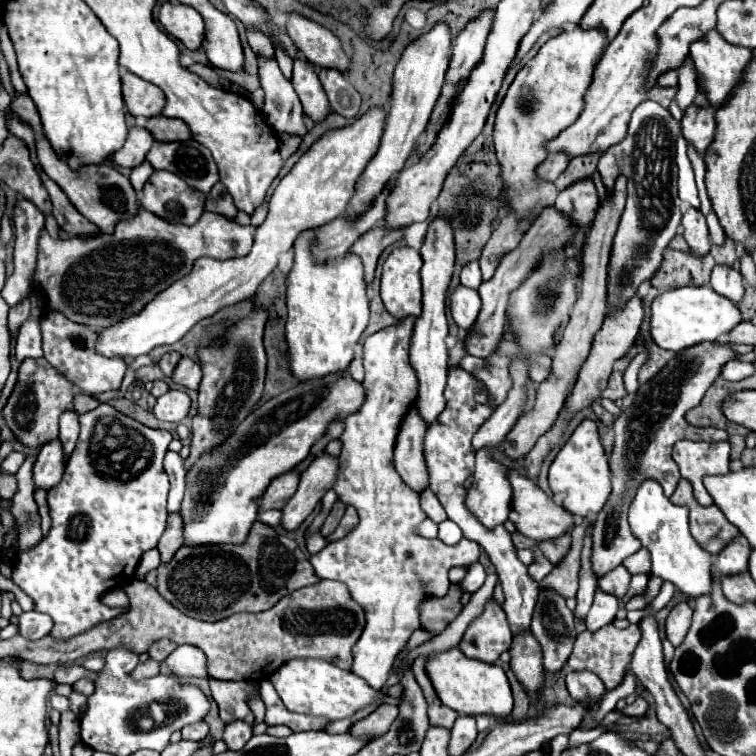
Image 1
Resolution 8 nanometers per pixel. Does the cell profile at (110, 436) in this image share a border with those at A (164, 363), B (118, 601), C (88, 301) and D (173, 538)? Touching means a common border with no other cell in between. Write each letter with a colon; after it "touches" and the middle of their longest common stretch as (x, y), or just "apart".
A: apart
B: touches (108, 605)
C: apart
D: touches (164, 529)

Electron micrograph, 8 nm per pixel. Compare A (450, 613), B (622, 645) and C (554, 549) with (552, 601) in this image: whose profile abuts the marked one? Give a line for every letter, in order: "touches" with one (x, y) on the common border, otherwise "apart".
A: apart
B: touches (571, 651)
C: apart

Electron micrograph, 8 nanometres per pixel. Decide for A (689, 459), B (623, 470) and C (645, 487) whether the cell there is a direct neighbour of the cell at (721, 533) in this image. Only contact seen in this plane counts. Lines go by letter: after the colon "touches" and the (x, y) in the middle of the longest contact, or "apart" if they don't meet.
A: touches (693, 493)
B: touches (676, 487)
C: touches (689, 527)

